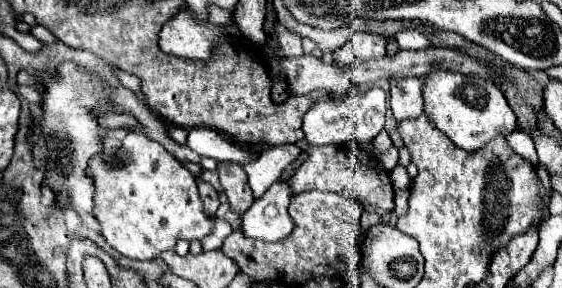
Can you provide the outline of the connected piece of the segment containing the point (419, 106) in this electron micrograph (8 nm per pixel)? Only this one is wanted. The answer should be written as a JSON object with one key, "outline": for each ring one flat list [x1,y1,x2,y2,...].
{"outline":[[423,78,391,80,391,108,397,122,423,114]]}

